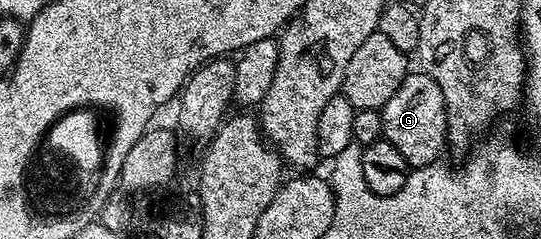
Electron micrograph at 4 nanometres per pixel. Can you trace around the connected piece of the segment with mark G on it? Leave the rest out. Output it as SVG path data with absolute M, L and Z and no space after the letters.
M423 70L409 71L408 77L398 86L394 98L386 102L380 112L383 139L388 140L406 158L409 169L421 168L427 164L435 164L441 159L440 151L445 151L448 142L448 111L442 98L442 90L434 78L430 78Z

